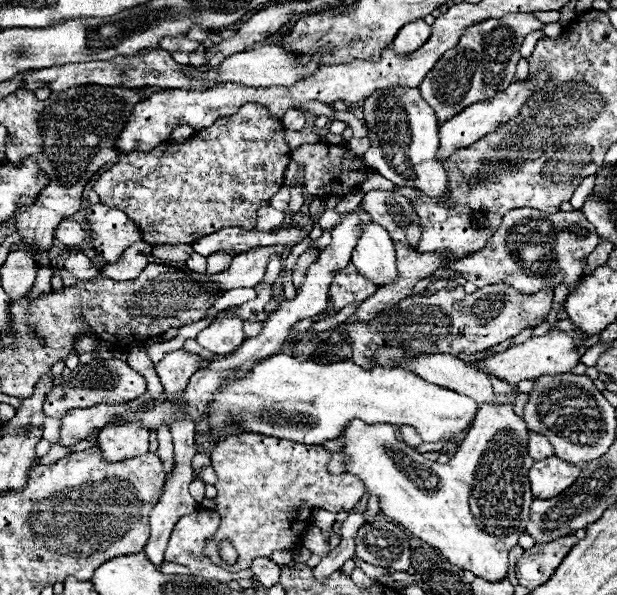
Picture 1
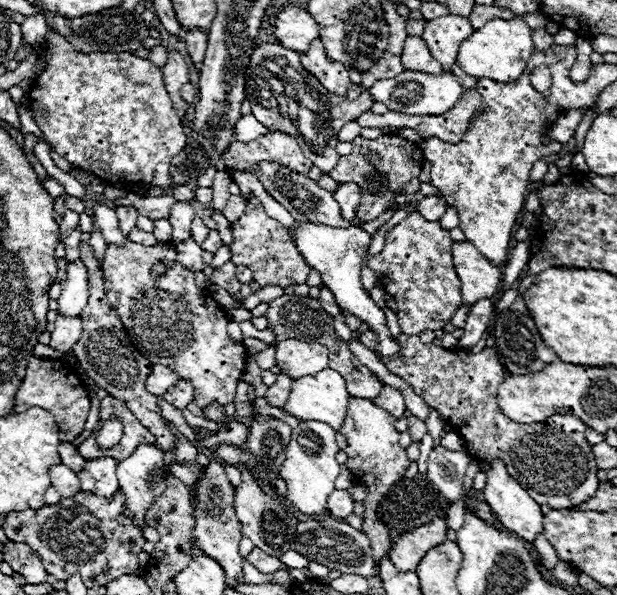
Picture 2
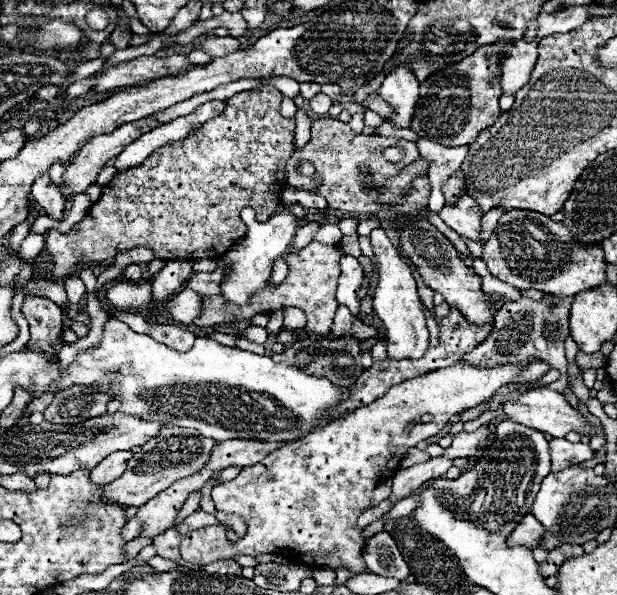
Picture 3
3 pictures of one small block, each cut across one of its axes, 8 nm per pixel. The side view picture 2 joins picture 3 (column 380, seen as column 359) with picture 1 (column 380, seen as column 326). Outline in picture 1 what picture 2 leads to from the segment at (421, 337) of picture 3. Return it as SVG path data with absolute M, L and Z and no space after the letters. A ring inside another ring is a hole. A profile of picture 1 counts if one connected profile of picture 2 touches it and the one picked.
M366 224L352 252L352 262L374 286L388 286L396 280L396 248L380 224Z

